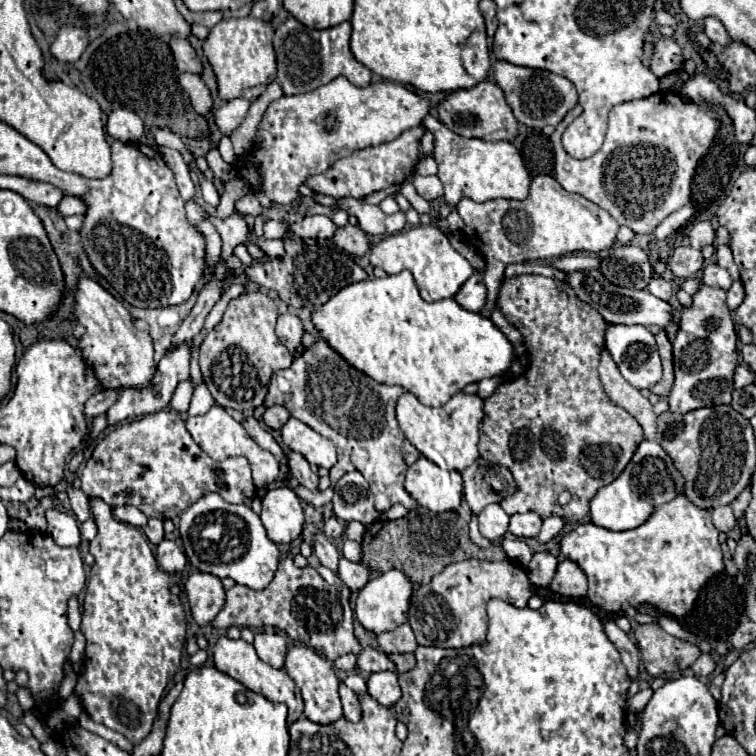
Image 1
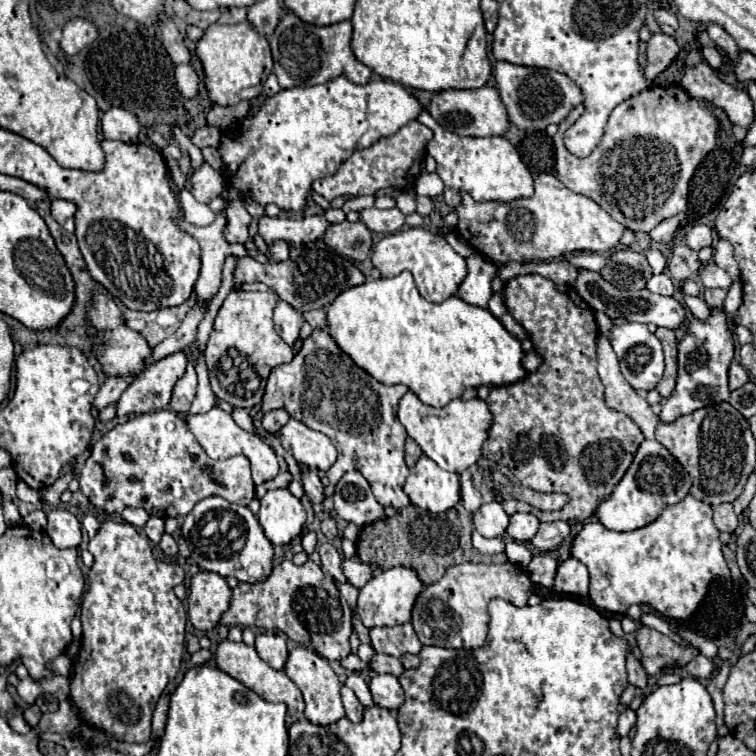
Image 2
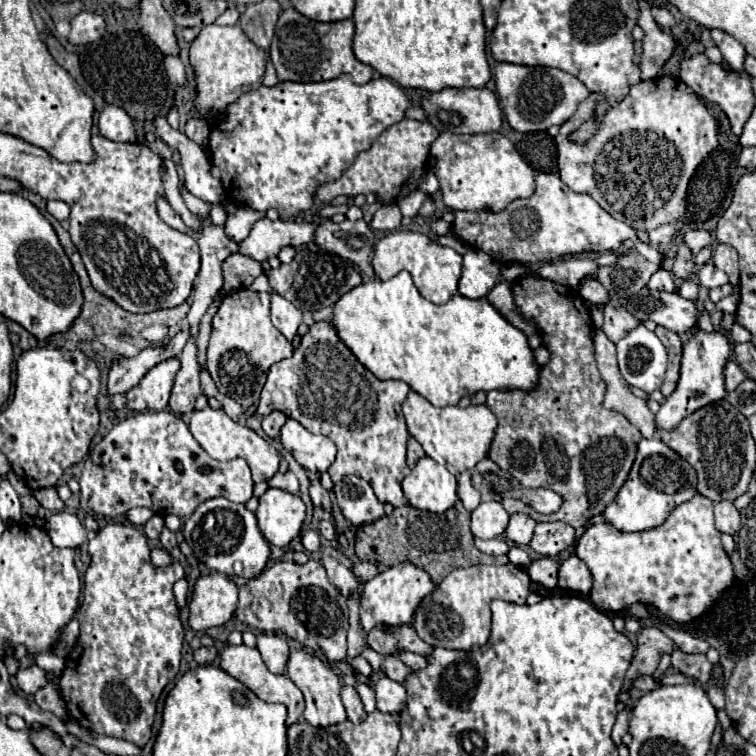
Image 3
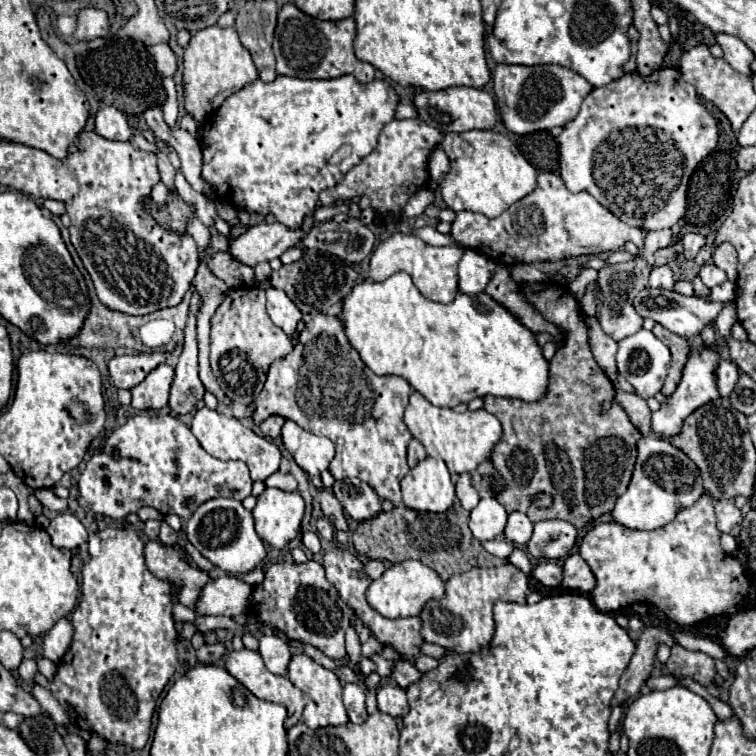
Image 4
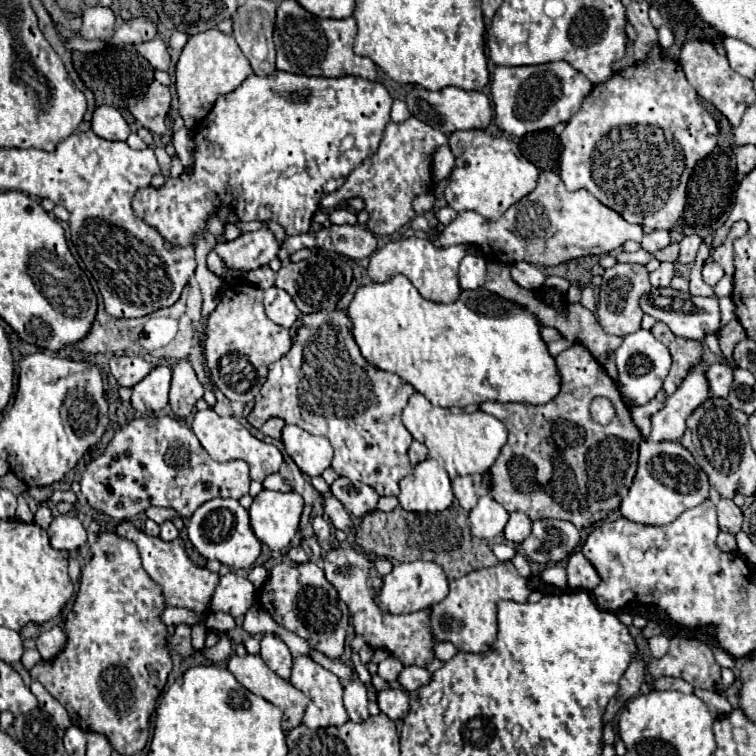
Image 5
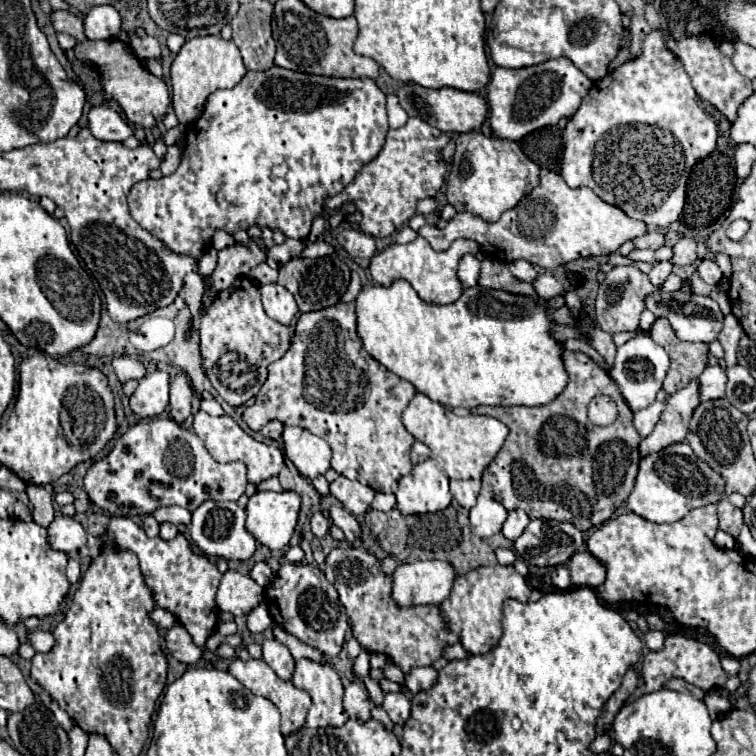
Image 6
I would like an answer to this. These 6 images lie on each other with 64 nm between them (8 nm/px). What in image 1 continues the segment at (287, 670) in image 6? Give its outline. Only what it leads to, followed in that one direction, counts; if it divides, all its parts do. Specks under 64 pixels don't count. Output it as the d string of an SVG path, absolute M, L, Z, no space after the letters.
M258 632L254 636L254 648L262 662L282 668L284 656L286 656L286 638L278 632Z

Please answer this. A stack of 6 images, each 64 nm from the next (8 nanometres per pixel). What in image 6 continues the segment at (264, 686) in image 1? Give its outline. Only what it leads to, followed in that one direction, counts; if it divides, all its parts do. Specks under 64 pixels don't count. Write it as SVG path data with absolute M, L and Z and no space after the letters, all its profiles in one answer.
M234 658L230 662L230 674L236 676L236 680L240 680L252 694L260 694L264 698L268 698L272 704L276 704L276 708L280 710L282 714L282 734L288 736L290 732L298 730L304 726L304 718L306 718L306 712L312 704L312 700L308 700L308 694L306 692L300 692L292 682L286 682L286 680L280 680L274 670L264 662L264 660L240 660L240 658Z

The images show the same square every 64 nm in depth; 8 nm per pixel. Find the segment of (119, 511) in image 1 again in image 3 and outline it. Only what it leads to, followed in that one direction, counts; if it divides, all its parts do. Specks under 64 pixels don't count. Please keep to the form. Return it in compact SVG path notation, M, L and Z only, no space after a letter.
M132 508L126 512L126 518L136 526L144 526L152 516L154 516L154 512L150 512L148 508Z

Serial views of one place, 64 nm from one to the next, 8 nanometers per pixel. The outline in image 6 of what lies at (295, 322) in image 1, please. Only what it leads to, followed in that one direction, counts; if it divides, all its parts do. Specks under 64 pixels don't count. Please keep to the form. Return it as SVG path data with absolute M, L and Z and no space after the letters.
M268 284L262 286L260 290L262 290L262 304L266 314L284 326L290 326L290 322L298 312L294 296L280 284Z

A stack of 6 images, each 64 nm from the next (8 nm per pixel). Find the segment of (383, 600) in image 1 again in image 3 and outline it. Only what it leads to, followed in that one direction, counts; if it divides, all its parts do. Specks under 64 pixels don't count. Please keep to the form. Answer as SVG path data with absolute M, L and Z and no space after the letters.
M398 564L382 570L376 578L364 584L364 590L360 594L360 622L364 626L364 632L370 632L378 624L400 626L412 622L416 606L434 588L436 584L430 580L430 576L414 564Z

